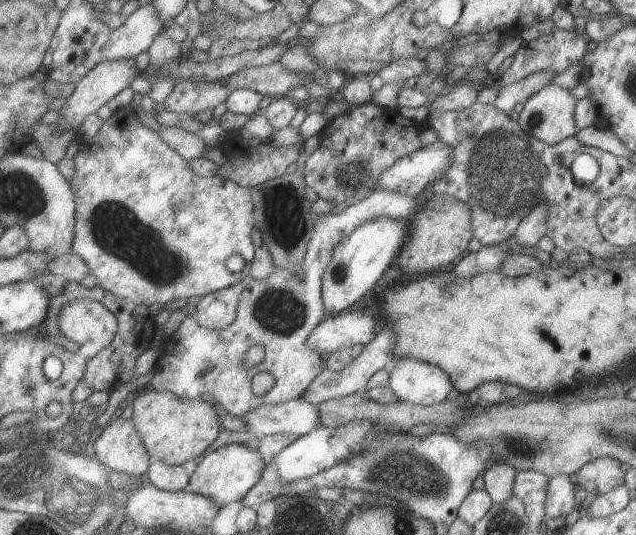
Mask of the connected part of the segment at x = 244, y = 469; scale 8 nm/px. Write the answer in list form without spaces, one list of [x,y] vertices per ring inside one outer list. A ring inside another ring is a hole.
[[[227,444],[207,455],[196,467],[191,475],[189,488],[191,491],[211,497],[215,505],[223,509],[232,503],[242,502],[243,497],[248,496],[249,491],[264,479],[266,468],[267,462],[259,451],[241,444]]]

